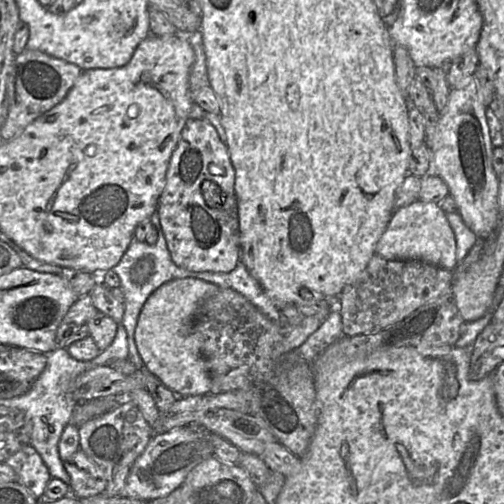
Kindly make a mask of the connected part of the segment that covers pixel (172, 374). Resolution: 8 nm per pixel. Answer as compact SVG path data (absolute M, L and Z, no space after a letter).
M187 277L170 280L144 303L134 333L143 367L178 397L210 393L212 379L195 325L202 303L218 291L214 284Z

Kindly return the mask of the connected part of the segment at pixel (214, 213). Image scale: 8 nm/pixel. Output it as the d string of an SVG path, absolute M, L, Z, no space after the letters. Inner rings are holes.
M188 119L169 161L164 188L159 196L156 212L161 230L173 262L193 272L228 273L240 260L240 237L237 200L235 196L235 171L230 161L227 146L220 140L216 129L206 119ZM210 164L222 170L221 174L212 174ZM208 180L221 190L221 205L208 207L201 193L201 184Z

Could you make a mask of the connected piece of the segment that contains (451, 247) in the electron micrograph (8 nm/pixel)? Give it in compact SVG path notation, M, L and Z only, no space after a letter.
M416 200L408 206L396 209L390 218L385 231L376 243L375 255L388 260L420 260L429 264L440 266L452 272L454 272L457 267L456 240L454 232L450 227L446 215L440 205L434 202Z

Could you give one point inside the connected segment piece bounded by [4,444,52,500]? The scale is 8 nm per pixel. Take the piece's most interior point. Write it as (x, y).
(32, 472)

